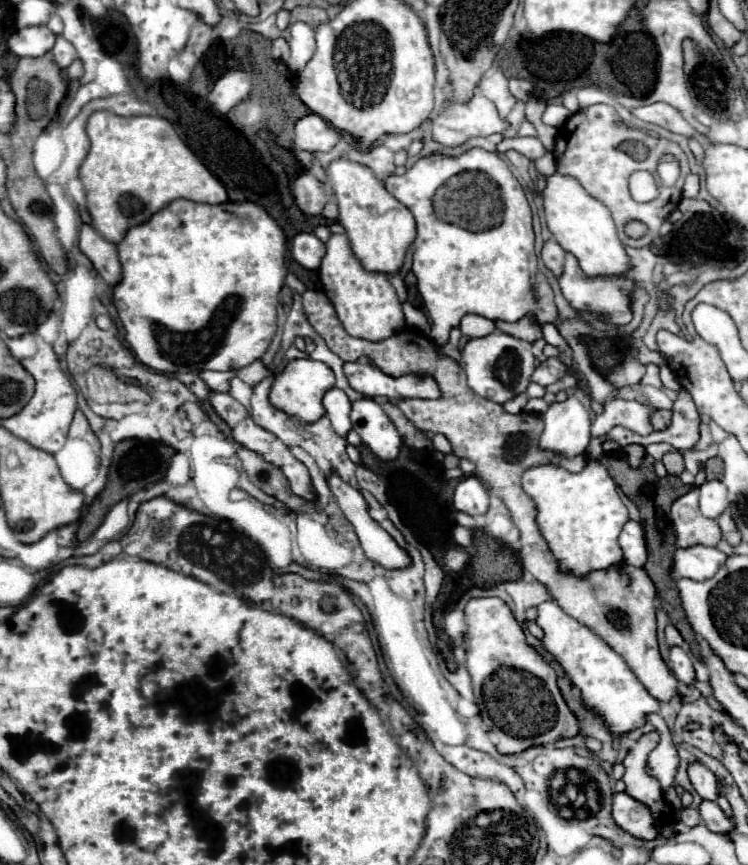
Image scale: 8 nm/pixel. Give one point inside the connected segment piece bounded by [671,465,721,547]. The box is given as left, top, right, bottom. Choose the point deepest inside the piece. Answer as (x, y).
(692, 528)

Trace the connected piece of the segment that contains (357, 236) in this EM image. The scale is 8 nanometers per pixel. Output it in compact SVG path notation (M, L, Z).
M341 157L331 161L325 171L327 183L339 205L339 223L345 227L351 247L363 267L369 271L397 273L403 265L409 245L417 235L411 211L385 189L383 181L379 181L369 167L361 163Z

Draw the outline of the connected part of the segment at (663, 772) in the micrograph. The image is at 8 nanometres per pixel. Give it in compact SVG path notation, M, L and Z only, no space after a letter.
M651 715L649 723L653 723L655 729L661 733L661 741L659 741L659 745L653 749L653 753L649 755L649 765L647 765L647 769L649 769L649 773L651 773L653 777L659 779L661 789L667 791L667 789L673 785L675 773L677 773L677 767L679 767L677 749L675 749L673 741L671 741L671 733L669 733L665 721L659 723L659 715Z

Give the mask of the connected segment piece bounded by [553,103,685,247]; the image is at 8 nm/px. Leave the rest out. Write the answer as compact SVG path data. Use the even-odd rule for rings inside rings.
M597 103L597 105L591 105L591 107L585 107L585 109L579 109L577 113L573 113L565 125L559 129L559 135L555 139L555 149L553 149L553 155L555 155L555 161L557 161L557 171L561 175L571 175L575 177L583 189L593 195L595 199L599 199L601 203L605 203L615 219L615 225L619 229L619 239L623 245L627 247L645 247L649 245L655 237L659 237L659 227L661 223L669 217L669 213L677 207L677 203L681 201L681 189L683 189L683 181L685 181L685 161L675 157L681 165L681 175L677 179L677 183L673 187L665 187L661 185L659 177L657 177L657 165L659 165L659 159L661 159L661 151L651 151L651 157L645 159L645 161L635 161L631 159L627 153L619 151L619 143L623 143L625 139L631 139L629 135L629 129L623 127L619 123L619 115L613 107L609 105L603 105L603 103ZM637 169L645 169L649 171L657 183L659 183L659 197L651 203L637 203L633 201L633 197L629 195L629 187L627 187L627 179L633 171ZM627 221L641 221L649 227L649 235L645 239L629 239L623 229L625 229L625 223Z

